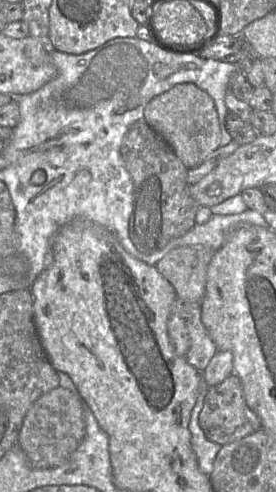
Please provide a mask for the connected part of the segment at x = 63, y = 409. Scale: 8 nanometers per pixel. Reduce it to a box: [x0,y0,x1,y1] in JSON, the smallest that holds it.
[17,386,85,468]

